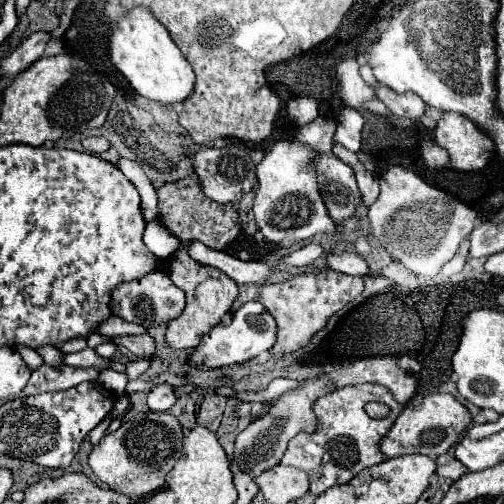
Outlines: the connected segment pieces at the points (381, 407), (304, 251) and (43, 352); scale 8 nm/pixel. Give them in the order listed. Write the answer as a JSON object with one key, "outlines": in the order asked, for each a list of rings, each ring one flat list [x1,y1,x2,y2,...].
{"outlines":[[[370,402,366,405,366,412,370,417,373,418,383,418,389,414,389,407,383,403]],[[311,241,309,245,297,249,295,253,289,253,283,261,285,261,287,265,291,265,291,267,305,267,305,265,313,265,313,261,315,261,317,257,321,257,321,255,327,255,327,253,323,251,321,243]],[[43,345,37,347,36,350,43,357,43,361,49,365,61,365,63,363,63,353,57,351,53,345]]]}

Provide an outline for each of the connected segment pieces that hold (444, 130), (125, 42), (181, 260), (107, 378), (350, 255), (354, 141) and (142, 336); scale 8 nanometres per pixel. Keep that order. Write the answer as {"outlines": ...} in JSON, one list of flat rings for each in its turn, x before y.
{"outlines":[[[443,111,435,127,435,141,449,151,451,167,473,172,483,169,494,158,495,145,473,121,455,113]],[[137,7,119,19,119,29,111,35,111,63,125,75,131,87,151,101,173,105,183,103,195,89,195,73,185,55,173,43,169,31,149,11]],[[185,249,173,253,169,269,171,269,171,281,185,291,187,299,185,299,183,313,167,323,165,337,169,337,169,347,173,349,193,349,201,341,201,335,209,331,213,323,221,321,229,313,237,297,237,283,215,267,195,263,193,259,189,259]],[[103,369,99,375,99,383,109,389,115,397,123,397,125,395,125,385,127,385,127,375,125,373,117,373,113,369]],[[345,251,345,273,349,273,349,275,367,275,369,273,367,261,355,251]],[[353,109,341,111,337,115,337,131,335,131,335,141,347,147,349,151,359,151,361,149,361,127,363,121,359,123,361,115]],[[139,333,139,335,125,335,125,337,113,337,113,343,119,347,129,349,133,355,137,355,139,359,153,359,155,355,155,343,147,333]]]}

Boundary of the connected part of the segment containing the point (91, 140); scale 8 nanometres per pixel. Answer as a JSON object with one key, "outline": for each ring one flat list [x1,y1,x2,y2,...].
{"outline":[[102,136,88,137,82,141,82,145,87,152,93,155,99,155,109,149,109,141]]}

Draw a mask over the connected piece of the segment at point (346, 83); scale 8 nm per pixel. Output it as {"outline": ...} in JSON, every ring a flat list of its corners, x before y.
{"outline":[[357,59,341,61,337,67,337,79,339,79,339,97,347,107,361,111,363,105,375,97,371,85,367,85,359,75]]}

